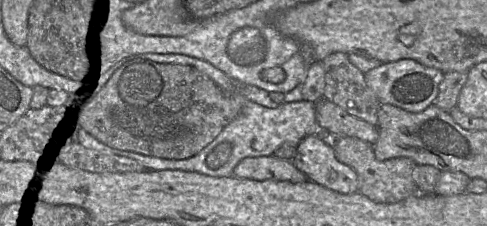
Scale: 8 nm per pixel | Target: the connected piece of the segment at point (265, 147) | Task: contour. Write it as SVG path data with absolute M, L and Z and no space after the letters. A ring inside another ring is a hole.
M239 93L230 95L232 95L238 104L239 115L230 122L211 143L196 155L183 160L171 160L121 150L121 156L138 161L146 170L183 170L198 172L212 177L232 177L234 168L246 157L272 156L274 151L284 143L297 146L306 136L325 134L316 120L316 102L304 100L283 102L276 108L269 109L246 99ZM223 142L231 144L231 156L224 165L213 170L207 166L206 159L208 155Z

